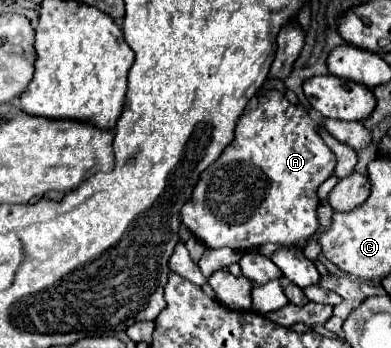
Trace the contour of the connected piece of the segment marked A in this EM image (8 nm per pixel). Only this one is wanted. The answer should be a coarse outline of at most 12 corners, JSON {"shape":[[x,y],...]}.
{"shape":[[257,98],[181,208],[207,248],[319,230],[335,154],[303,106]]}

